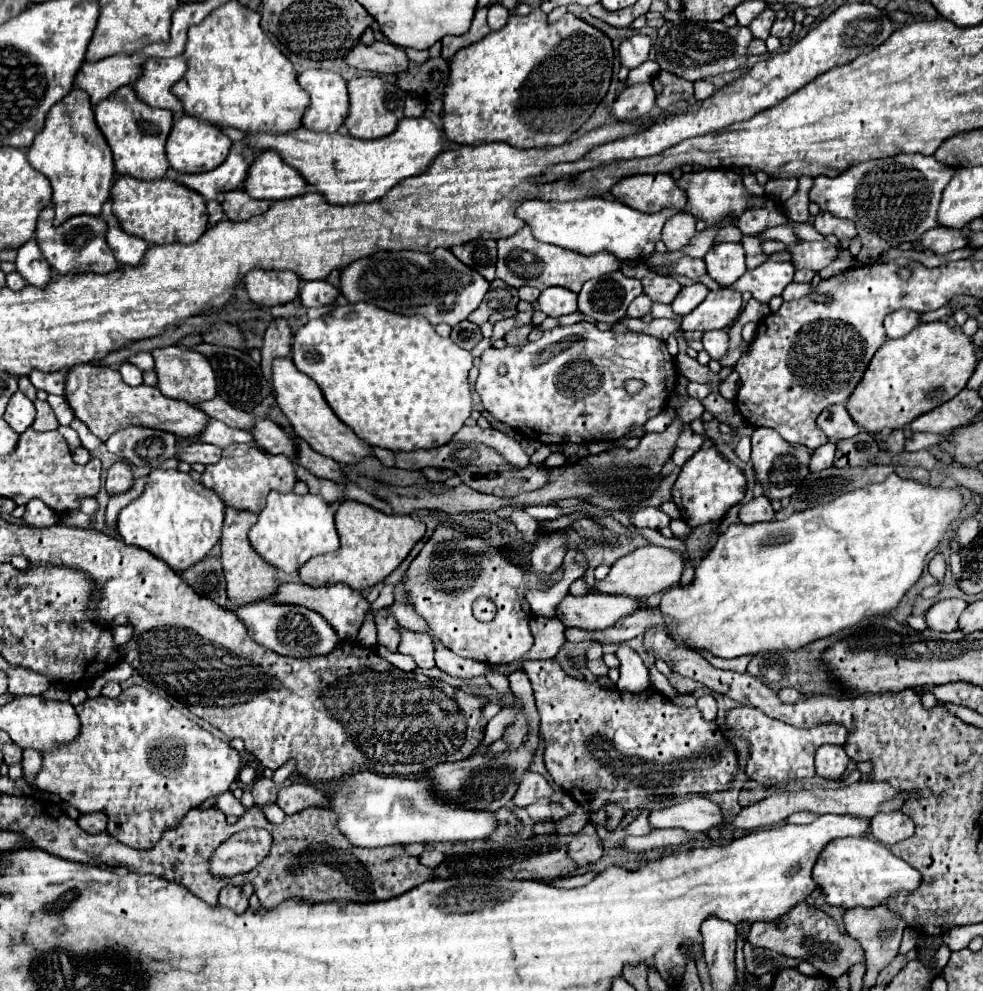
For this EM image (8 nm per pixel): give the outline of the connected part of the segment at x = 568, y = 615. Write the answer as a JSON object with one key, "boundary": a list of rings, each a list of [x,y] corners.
{"boundary":[[[586,593],[582,597],[566,595],[556,605],[556,617],[566,627],[580,629],[606,629],[614,625],[624,615],[638,609],[638,601],[620,595],[604,595],[604,593]]]}

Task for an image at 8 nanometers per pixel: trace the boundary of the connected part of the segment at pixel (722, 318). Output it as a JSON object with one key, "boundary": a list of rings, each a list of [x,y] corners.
{"boundary":[[[734,289],[710,291],[708,297],[682,319],[684,331],[726,329],[736,321],[742,309],[742,295]]]}

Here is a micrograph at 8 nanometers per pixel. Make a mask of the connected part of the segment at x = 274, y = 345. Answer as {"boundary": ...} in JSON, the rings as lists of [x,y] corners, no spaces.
{"boundary":[[[274,319],[264,333],[264,347],[262,347],[262,373],[264,377],[272,377],[272,361],[278,357],[290,355],[290,327],[286,319]]]}

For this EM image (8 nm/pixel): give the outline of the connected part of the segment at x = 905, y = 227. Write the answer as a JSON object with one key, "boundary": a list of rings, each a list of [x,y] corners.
{"boundary":[[[900,153],[896,157],[886,157],[886,159],[874,159],[866,161],[860,165],[854,165],[846,173],[830,179],[830,177],[814,177],[814,187],[810,189],[810,201],[820,203],[822,211],[828,211],[836,217],[846,217],[856,223],[858,229],[858,239],[862,243],[862,251],[858,255],[858,261],[862,265],[874,263],[880,253],[898,247],[906,241],[916,241],[920,235],[924,235],[928,229],[938,227],[936,223],[936,211],[940,205],[940,197],[948,181],[952,179],[954,169],[938,163],[934,157],[924,157],[918,153]]]}

